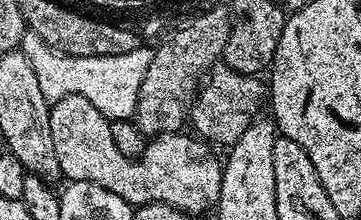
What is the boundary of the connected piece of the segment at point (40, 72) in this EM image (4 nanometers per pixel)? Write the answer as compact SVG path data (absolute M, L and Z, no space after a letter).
M26 30L25 34L21 36L19 47L31 61L31 69L35 69L35 77L39 77L39 89L43 89L43 97L49 100L50 104L58 103L60 99L68 95L78 95L87 97L87 101L91 101L91 105L95 105L95 109L99 109L99 113L103 113L105 118L110 121L134 118L136 101L139 100L139 87L143 82L143 77L146 76L147 67L151 63L154 53L152 46L142 45L132 50L131 53L123 53L121 56L69 56L49 48L35 32Z

